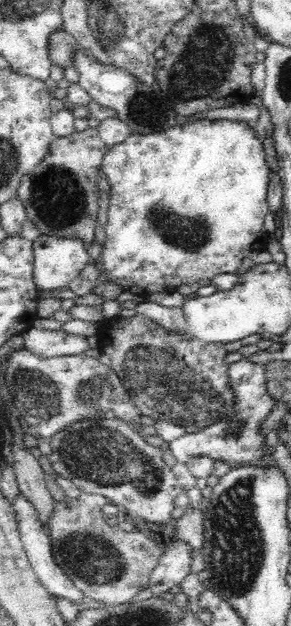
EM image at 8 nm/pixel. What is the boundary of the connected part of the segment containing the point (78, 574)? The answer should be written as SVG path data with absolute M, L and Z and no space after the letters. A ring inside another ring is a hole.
M82 495L66 504L55 501L49 516L49 536L56 563L85 596L106 606L126 604L140 590L149 586L150 575L163 551L144 532L127 532L110 526L102 506L109 500L102 495Z

